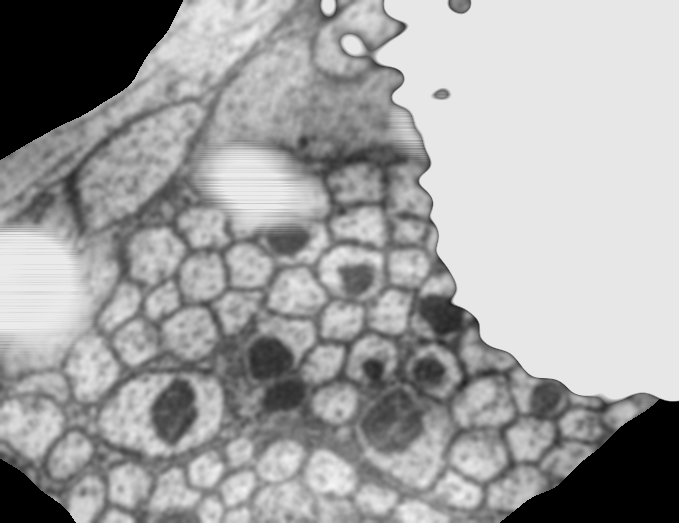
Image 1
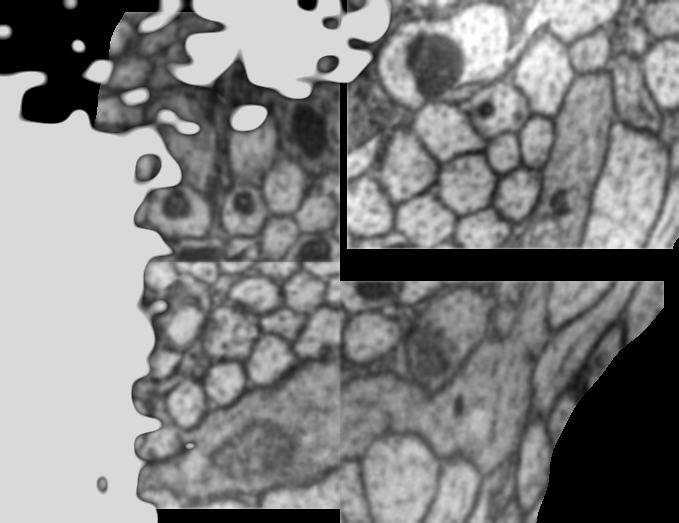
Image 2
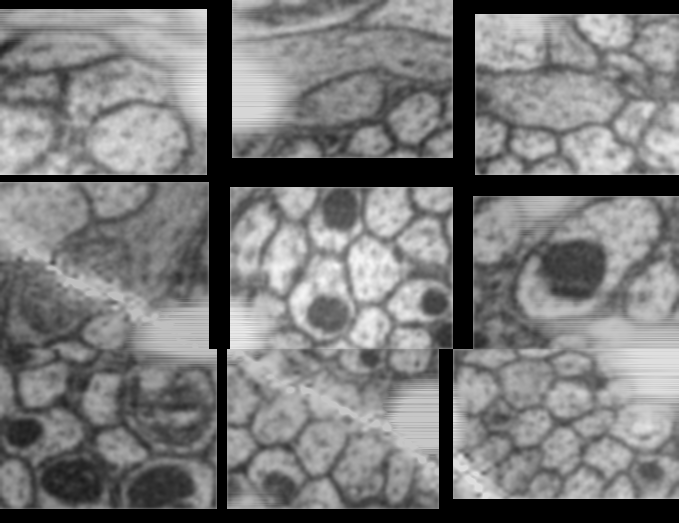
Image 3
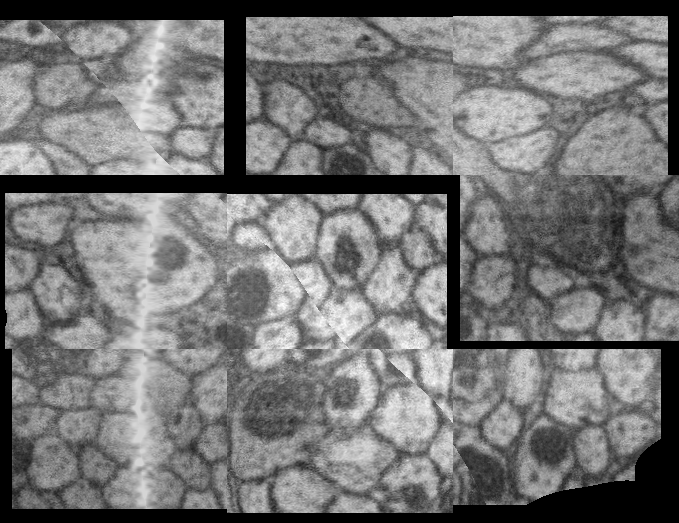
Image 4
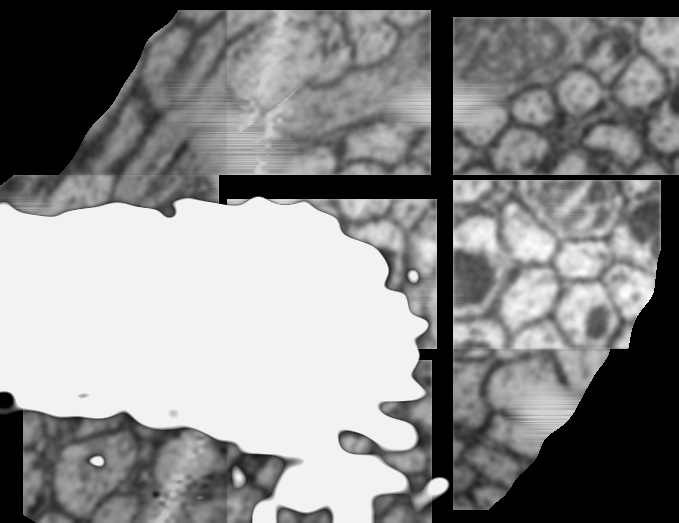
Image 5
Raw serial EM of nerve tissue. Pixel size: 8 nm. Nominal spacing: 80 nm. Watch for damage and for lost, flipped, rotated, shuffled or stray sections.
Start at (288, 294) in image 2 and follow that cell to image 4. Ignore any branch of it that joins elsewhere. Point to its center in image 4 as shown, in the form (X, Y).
(419, 249)

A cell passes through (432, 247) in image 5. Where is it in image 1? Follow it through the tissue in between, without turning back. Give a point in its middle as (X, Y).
(409, 266)

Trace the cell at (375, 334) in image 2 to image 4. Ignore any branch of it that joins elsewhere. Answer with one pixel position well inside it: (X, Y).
(391, 154)

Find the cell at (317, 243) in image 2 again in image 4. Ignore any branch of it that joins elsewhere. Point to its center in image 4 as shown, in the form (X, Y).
(348, 246)

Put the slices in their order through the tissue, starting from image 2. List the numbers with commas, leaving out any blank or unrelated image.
2, 5, 3, 1, 4

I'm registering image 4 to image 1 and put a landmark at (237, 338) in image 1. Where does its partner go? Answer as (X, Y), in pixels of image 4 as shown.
(243, 256)

